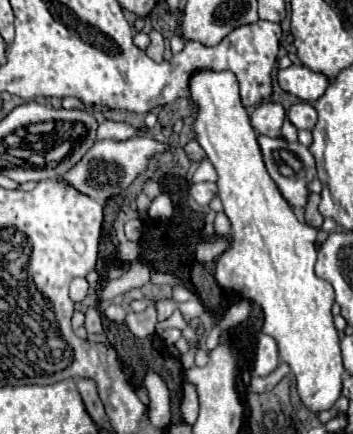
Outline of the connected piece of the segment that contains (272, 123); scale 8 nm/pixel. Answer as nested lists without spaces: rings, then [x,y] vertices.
[[[262,102],[250,116],[250,122],[258,134],[278,138],[284,122],[284,108],[276,102]]]

